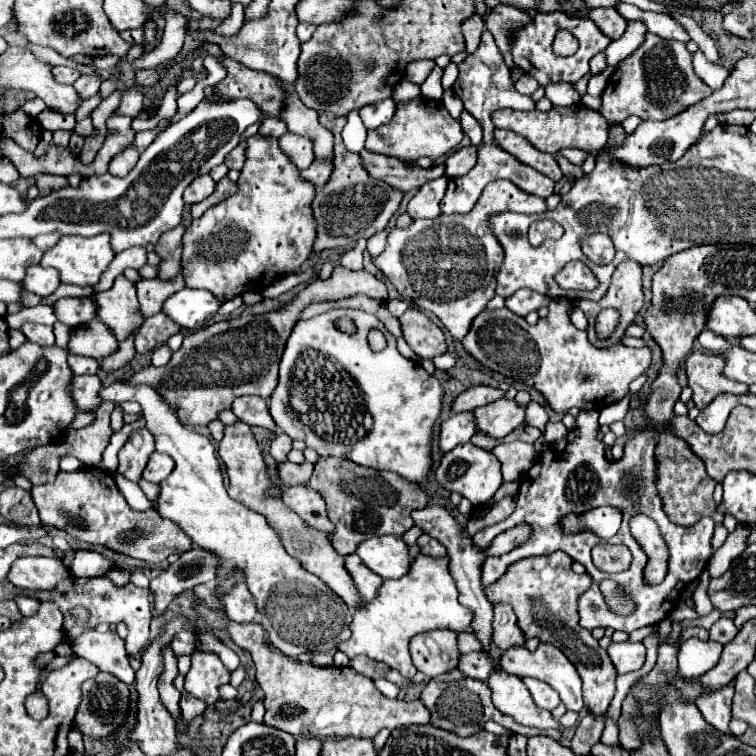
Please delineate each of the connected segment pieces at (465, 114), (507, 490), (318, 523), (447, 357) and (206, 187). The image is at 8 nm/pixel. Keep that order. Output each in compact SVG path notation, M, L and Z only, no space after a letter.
M462 111L461 113L461 127L463 127L463 133L471 137L471 143L473 145L479 145L481 139L483 139L483 129L479 127L479 121L469 113L469 111Z
M509 481L509 483L503 483L501 487L499 487L499 491L493 495L493 503L499 503L499 499L503 499L503 497L507 497L507 495L515 495L515 487L519 487L519 481Z
M303 485L287 487L285 493L283 493L283 503L291 511L295 511L309 527L315 527L317 531L323 531L327 537L331 535L333 527L331 527L331 521L327 517L325 501L317 491L307 489Z
M443 353L439 357L433 357L433 363L441 371L451 371L455 367L455 357L451 353Z
M201 175L197 177L183 193L183 201L187 205L193 205L193 203L199 203L203 199L207 199L215 189L215 181L209 177L209 175Z

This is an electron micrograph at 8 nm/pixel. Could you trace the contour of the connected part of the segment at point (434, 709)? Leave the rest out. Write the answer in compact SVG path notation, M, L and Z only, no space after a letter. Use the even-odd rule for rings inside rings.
M459 669L455 671L447 671L447 675L437 675L435 679L431 679L425 689L421 691L421 703L429 709L431 713L431 725L439 727L443 731L455 731L457 735L475 735L483 729L483 725L487 721L495 721L499 725L503 725L505 729L509 729L511 733L519 733L525 737L533 737L533 735L549 735L551 739L561 741L563 733L559 729L535 729L535 727L523 727L519 723L515 723L515 719L511 719L509 715L503 715L501 711L495 709L495 705L491 703L491 689L487 687L487 683L477 681L477 679L469 679L465 675L461 675Z

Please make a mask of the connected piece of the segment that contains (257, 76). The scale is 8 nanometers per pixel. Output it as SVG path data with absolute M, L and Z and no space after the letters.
M225 57L223 65L227 67L227 77L217 85L217 91L211 99L239 99L249 97L253 99L263 115L277 117L279 111L283 111L283 97L287 97L287 91L279 79L263 73L253 71L245 67L243 63Z

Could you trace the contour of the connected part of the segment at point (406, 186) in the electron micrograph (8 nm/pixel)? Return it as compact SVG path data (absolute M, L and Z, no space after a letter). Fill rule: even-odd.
M363 149L359 155L363 159L365 171L371 177L395 187L403 195L407 195L409 191L419 189L423 183L429 183L429 181L441 177L443 169L445 169L443 163L437 165L437 167L423 169L423 167L413 165L411 161L391 159L389 155L375 155L373 151L367 151L367 149Z

